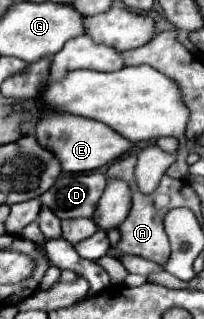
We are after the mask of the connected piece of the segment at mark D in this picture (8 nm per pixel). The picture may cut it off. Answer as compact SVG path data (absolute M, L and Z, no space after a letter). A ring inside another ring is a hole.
M63 173L39 201L59 217L91 217L107 179L103 173Z

